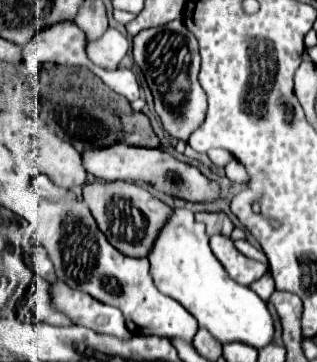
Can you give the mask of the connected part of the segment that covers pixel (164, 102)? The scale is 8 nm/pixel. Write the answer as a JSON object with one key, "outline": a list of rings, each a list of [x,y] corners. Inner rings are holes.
{"outline":[[[170,21],[160,27],[150,27],[134,37],[134,61],[146,75],[148,87],[154,93],[156,113],[162,119],[164,129],[176,139],[188,139],[188,135],[202,123],[206,111],[206,95],[198,83],[200,55],[196,37],[186,29],[182,21]]]}

